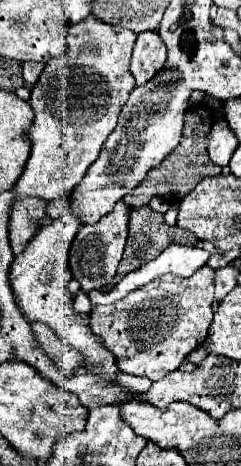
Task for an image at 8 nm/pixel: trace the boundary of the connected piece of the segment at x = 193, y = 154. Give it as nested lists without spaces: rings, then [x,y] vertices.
[[[204,104],[190,108],[184,118],[184,130],[182,130],[182,140],[180,140],[178,148],[174,148],[174,152],[170,152],[168,158],[158,168],[152,168],[146,174],[146,178],[142,180],[142,184],[138,184],[138,188],[134,188],[130,194],[124,196],[124,204],[126,206],[144,206],[144,204],[148,204],[148,200],[152,196],[160,196],[166,202],[174,204],[174,202],[180,202],[190,192],[190,188],[194,188],[202,178],[220,174],[222,168],[216,166],[208,156],[208,136],[210,136],[212,124],[214,124],[212,108],[208,108]]]

